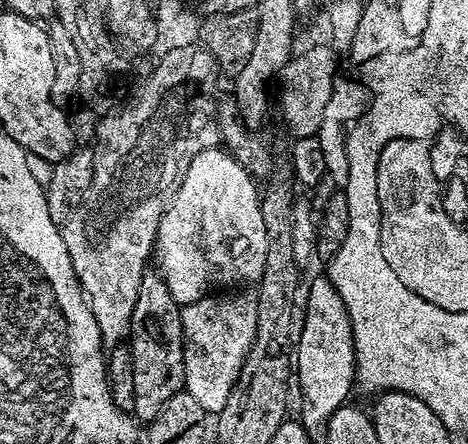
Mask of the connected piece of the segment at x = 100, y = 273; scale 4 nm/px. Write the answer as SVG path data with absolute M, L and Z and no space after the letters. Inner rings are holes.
M199 44L173 48L164 51L162 54L164 55L163 61L156 66L155 73L152 74L151 81L147 84L147 93L132 108L127 108L124 112L121 112L122 110L115 110L108 115L104 115L98 121L100 122L99 129L95 132L95 144L93 143L95 173L91 183L90 196L84 199L83 203L72 211L71 217L68 220L64 220L61 225L65 250L69 250L69 258L73 262L75 277L79 280L79 285L83 287L83 295L87 297L87 304L91 307L91 313L97 318L97 326L101 330L101 338L104 345L107 346L114 346L128 339L131 331L131 319L133 318L133 306L137 306L137 294L141 290L141 278L149 268L147 259L152 259L153 256L155 239L161 226L161 218L165 218L165 210L169 210L169 206L173 202L173 198L177 194L185 174L189 170L189 162L193 162L193 158L197 158L197 154L201 154L201 150L214 148L221 140L216 113L213 111L213 100L210 100L207 96L199 96L202 92L211 92L215 88L217 65L214 58L210 56L206 48Z

